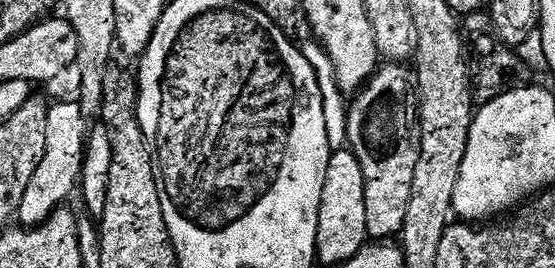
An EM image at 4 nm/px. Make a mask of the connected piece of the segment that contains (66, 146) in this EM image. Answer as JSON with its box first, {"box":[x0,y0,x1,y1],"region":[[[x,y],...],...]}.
{"box":[19,101,87,227],"region":[[[54,101],[50,105],[47,116],[47,152],[43,152],[43,160],[39,164],[39,169],[35,172],[23,196],[19,215],[22,227],[40,226],[42,222],[46,222],[51,217],[54,210],[64,207],[68,203],[65,201],[75,194],[81,181],[81,165],[85,155],[86,137],[87,124],[81,111],[80,101]]]}

